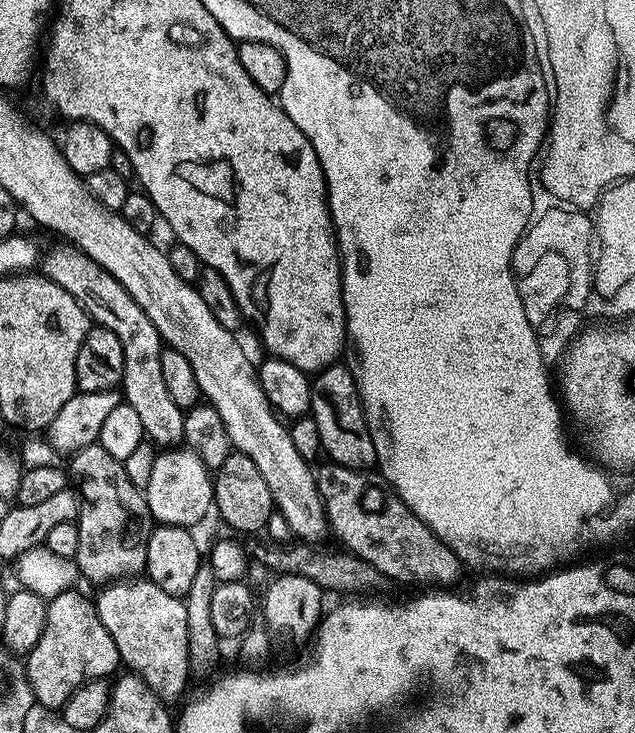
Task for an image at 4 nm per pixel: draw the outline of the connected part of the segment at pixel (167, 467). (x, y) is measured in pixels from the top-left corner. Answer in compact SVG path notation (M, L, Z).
M176 446L171 450L164 450L159 453L154 462L154 470L150 470L150 482L146 489L146 499L148 511L152 513L153 521L160 524L179 524L181 526L191 526L201 523L205 519L208 508L214 504L214 480L210 475L210 470L194 453Z

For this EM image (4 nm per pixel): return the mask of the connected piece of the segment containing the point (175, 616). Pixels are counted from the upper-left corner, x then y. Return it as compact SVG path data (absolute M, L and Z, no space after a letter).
M124 578L101 588L104 589L94 596L96 613L102 626L110 630L121 661L128 663L132 667L129 669L141 676L161 701L174 699L188 680L190 661L183 599L166 594L166 590L147 578Z

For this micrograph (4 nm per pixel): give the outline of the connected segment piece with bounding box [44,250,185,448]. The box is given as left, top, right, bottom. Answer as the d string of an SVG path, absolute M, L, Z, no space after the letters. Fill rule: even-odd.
M67 250L56 256L44 270L47 279L52 280L62 290L83 305L89 317L99 326L110 330L122 345L123 378L121 393L125 403L138 413L142 421L145 437L157 447L170 448L179 445L184 439L184 413L170 397L170 392L163 381L161 354L164 343L146 312L130 297L126 289L117 280L102 278L102 266L94 263L89 256L79 250ZM104 280L104 288L88 288L88 282Z

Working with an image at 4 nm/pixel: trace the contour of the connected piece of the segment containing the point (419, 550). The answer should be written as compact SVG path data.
M324 462L320 469L315 469L314 477L320 501L324 504L324 514L328 517L331 535L336 535L348 552L376 567L384 578L436 584L432 586L450 586L453 585L450 583L459 578L462 565L454 550L450 550L450 546L439 540L430 530L430 526L426 526L422 518L410 511L406 502L402 502L402 498L398 498L389 485L379 479L371 480L363 471L328 462Z

